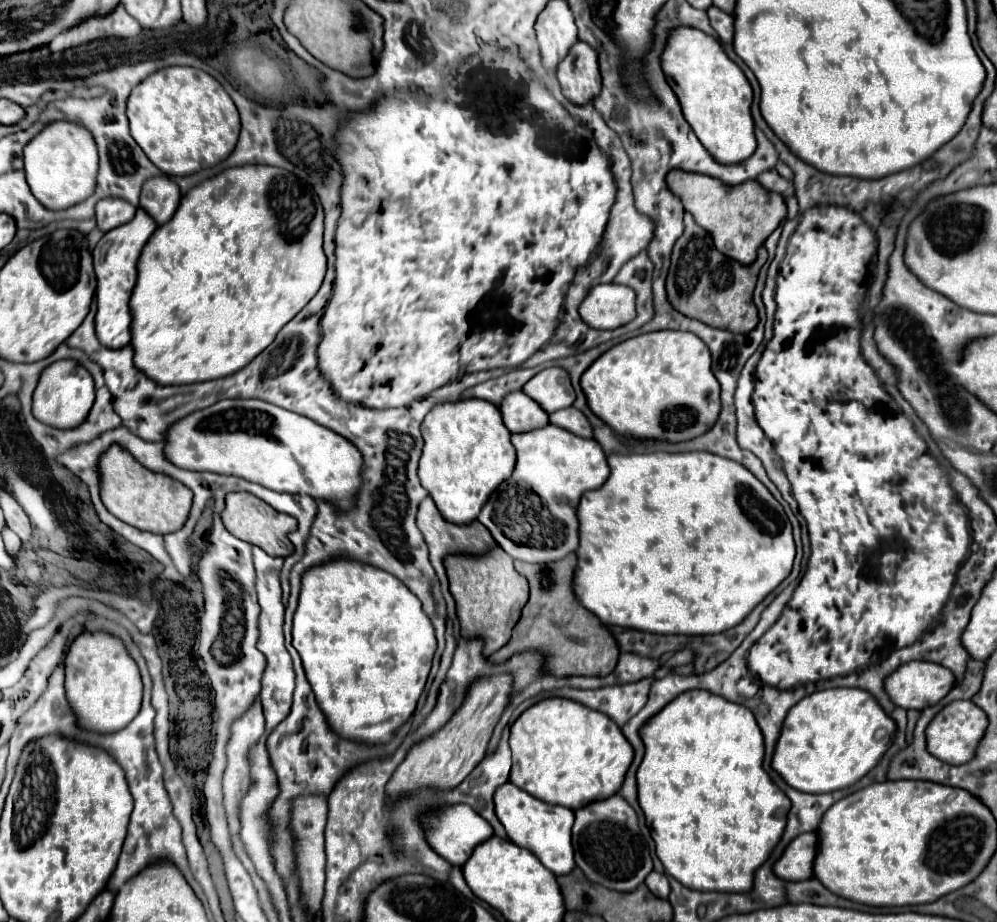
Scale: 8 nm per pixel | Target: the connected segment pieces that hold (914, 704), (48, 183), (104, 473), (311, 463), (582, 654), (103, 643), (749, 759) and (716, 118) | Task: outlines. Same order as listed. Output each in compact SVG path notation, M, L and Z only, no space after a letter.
M907 662L895 674L887 676L885 690L895 706L905 710L923 710L937 704L951 688L955 676L951 670L937 666L935 662Z
M67 120L47 124L27 146L25 146L25 172L27 184L33 196L49 210L65 210L91 196L95 190L95 178L99 168L99 154L91 132Z
M111 444L99 458L99 490L103 504L113 516L125 524L155 534L179 530L185 524L193 502L193 494L185 484L175 478L167 478L167 474L147 470L119 444Z
M223 400L205 410L189 414L187 418L173 424L167 432L165 454L175 466L185 470L207 470L217 474L239 476L277 492L301 492L313 498L329 498L339 506L351 506L351 498L355 496L361 484L359 478L363 458L359 450L351 446L349 440L305 416L299 416L263 400Z
M571 552L559 562L527 564L515 560L515 570L529 580L531 598L523 608L523 616L513 628L513 638L495 654L491 662L503 662L515 652L525 648L537 648L547 656L545 670L555 676L607 676L615 670L619 660L619 644L613 632L593 612L583 608L573 592L573 572L577 568L577 556Z
M83 630L83 634L79 634L69 646L69 652L65 658L65 690L67 690L67 700L77 714L81 728L95 730L95 732L115 732L127 726L127 722L131 722L139 712L143 682L141 682L139 668L135 660L129 656L121 638L103 630L97 630L97 632Z
M689 690L687 694L679 694L675 702L669 702L647 722L643 728L643 744L645 756L637 770L639 806L665 872L683 886L699 892L751 890L753 874L779 842L791 808L789 798L761 768L765 752L763 734L751 710L707 690Z
M679 26L679 30L671 30L671 38L667 38L661 66L667 84L681 104L685 120L715 160L721 164L735 164L755 152L757 140L751 118L753 90L741 68L725 54L719 40L697 28Z

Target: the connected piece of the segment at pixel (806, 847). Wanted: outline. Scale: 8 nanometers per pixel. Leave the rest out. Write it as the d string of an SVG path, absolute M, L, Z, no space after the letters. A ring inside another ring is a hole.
M813 832L795 836L785 848L783 856L773 864L775 876L787 882L811 878L815 848L817 848L817 836Z

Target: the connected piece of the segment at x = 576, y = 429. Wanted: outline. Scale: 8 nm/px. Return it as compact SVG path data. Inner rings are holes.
M569 406L569 408L563 408L559 412L553 412L549 414L549 422L555 424L555 426L561 426L577 436L583 436L583 438L593 438L593 428L589 424L589 420L585 418L583 412L579 412L577 408Z

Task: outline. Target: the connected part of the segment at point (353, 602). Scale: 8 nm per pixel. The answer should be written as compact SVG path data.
M333 558L309 568L301 578L299 606L293 618L293 646L303 660L307 680L329 726L343 738L379 744L389 742L393 732L415 712L437 642L431 620L423 612L419 598L411 594L399 578L371 564Z

